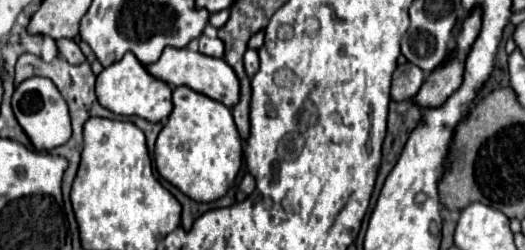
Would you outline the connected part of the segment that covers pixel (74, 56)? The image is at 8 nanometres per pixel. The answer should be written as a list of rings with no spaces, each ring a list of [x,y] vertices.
[[[60,39],[60,41],[56,41],[56,45],[58,45],[60,55],[62,55],[68,63],[72,63],[72,65],[80,65],[80,63],[84,61],[84,55],[82,55],[80,47],[78,47],[74,41]]]

